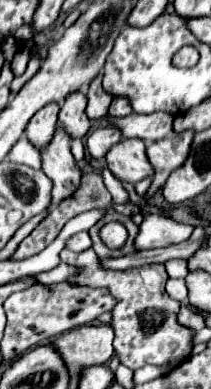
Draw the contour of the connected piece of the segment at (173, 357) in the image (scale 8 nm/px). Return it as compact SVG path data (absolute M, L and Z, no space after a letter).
M62 249L60 261L78 269L78 273L68 277L66 283L74 287L108 289L110 295L116 299L110 327L114 329L114 351L120 355L122 365L130 369L156 365L156 367L166 367L166 373L170 373L174 367L178 367L182 361L186 361L192 355L194 331L178 321L180 301L170 299L164 291L168 279L164 265L156 263L126 271L112 271L100 265L98 255L92 249L82 253L72 253L70 249Z

